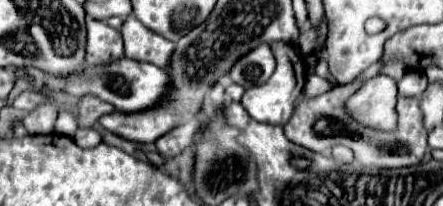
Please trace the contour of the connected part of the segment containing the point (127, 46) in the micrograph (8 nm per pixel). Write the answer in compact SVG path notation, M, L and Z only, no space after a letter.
M136 17L126 19L122 27L122 39L124 39L124 55L128 59L152 63L164 71L170 69L174 43L146 29Z

